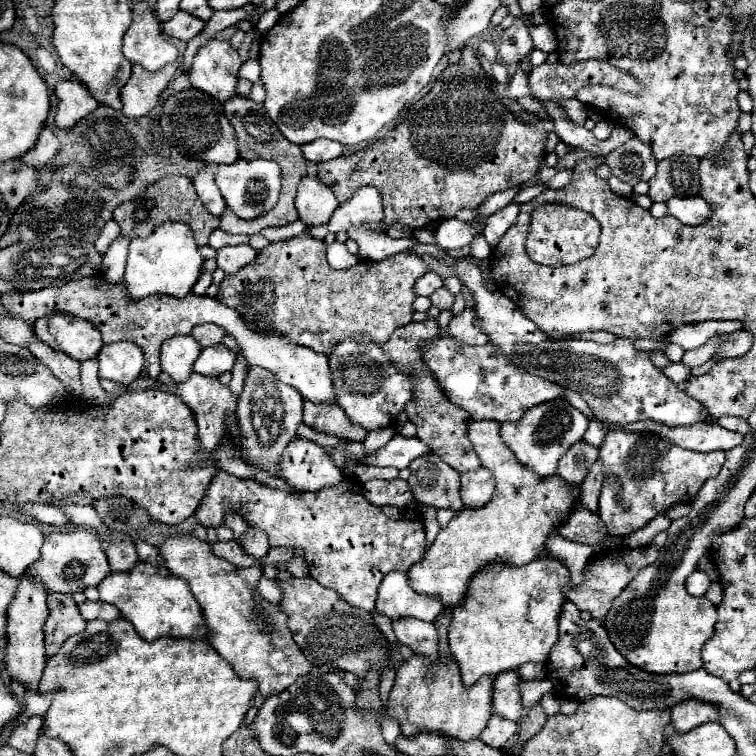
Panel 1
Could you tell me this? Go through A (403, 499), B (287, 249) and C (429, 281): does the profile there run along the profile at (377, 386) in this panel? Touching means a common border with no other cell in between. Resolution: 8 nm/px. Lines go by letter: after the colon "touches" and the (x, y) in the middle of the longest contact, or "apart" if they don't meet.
A: apart
B: touches (355, 337)
C: apart

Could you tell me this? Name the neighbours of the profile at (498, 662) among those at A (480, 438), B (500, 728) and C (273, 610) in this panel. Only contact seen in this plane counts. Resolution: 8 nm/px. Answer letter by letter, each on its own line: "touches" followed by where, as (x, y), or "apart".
A: touches (486, 568)
B: apart
C: apart

